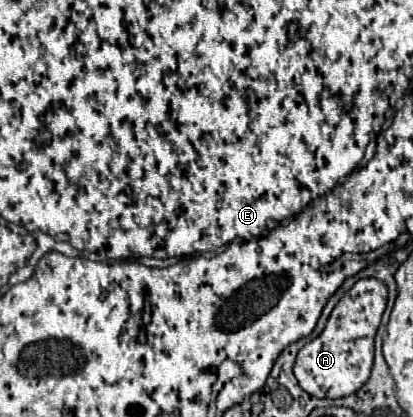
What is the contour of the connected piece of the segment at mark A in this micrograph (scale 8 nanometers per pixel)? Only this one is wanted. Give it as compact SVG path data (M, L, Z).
M360 279L330 313L326 329L298 351L294 375L300 387L314 397L348 397L370 377L374 361L374 335L386 309L388 289L378 279Z

